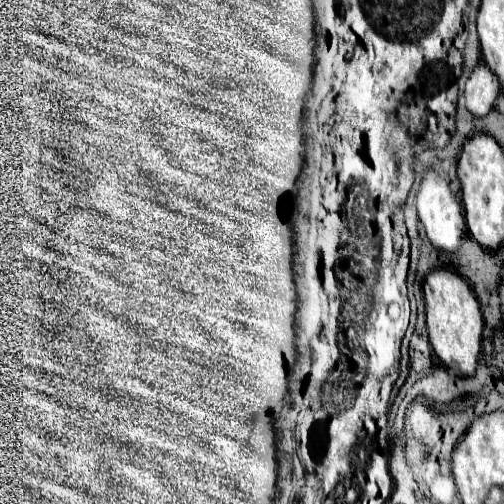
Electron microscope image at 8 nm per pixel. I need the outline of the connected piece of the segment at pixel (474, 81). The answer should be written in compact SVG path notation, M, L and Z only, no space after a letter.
M480 63L466 81L466 89L464 89L466 107L470 109L472 115L484 117L490 113L498 93L500 93L498 77L484 63Z

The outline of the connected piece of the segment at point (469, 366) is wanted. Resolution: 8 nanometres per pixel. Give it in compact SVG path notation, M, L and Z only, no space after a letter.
M434 269L430 271L424 283L424 299L426 299L428 339L434 353L446 367L458 369L458 375L464 377L474 375L480 357L482 327L484 327L480 305L476 301L474 291L460 275L446 269Z

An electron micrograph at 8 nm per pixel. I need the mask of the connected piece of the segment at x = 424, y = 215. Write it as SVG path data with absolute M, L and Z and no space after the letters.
M426 171L422 185L418 189L416 195L416 207L418 207L418 217L426 229L426 235L430 239L430 243L438 249L438 251L448 251L448 253L456 253L460 247L460 241L466 233L466 221L464 221L464 209L458 203L458 199L452 195L452 191L448 189L448 183L434 171Z

